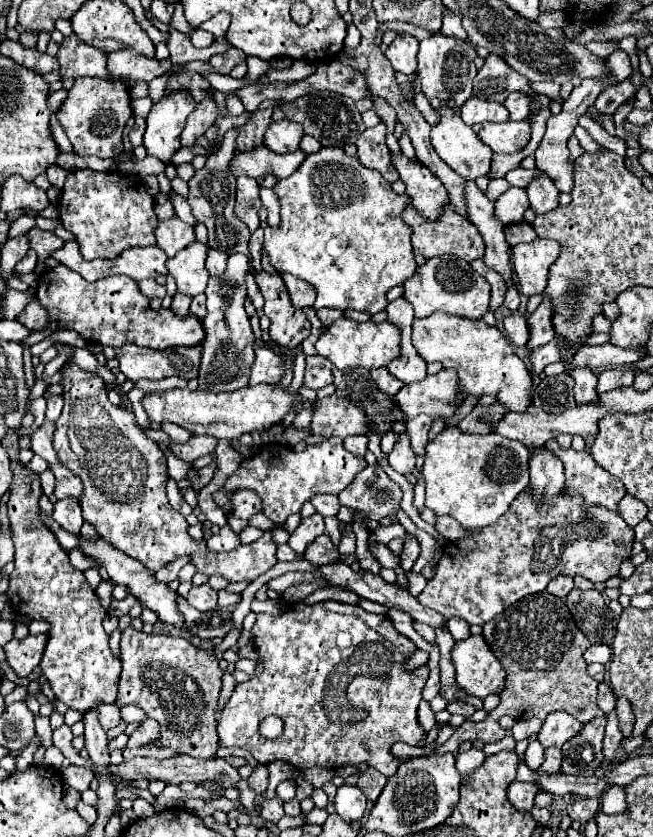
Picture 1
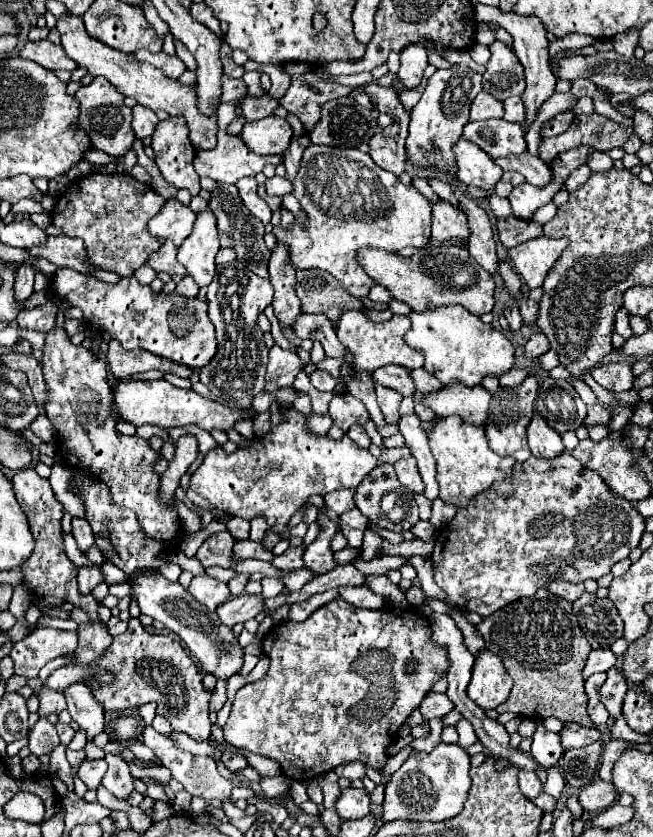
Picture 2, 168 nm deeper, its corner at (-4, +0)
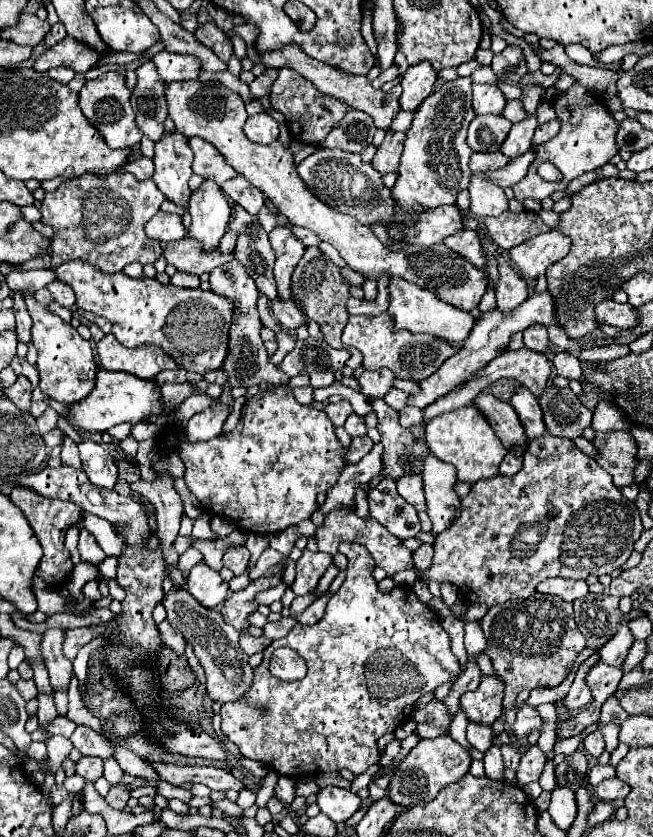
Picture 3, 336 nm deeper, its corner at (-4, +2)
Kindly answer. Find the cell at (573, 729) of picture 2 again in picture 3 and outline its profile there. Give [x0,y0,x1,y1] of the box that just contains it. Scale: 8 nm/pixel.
[583,730,605,758]

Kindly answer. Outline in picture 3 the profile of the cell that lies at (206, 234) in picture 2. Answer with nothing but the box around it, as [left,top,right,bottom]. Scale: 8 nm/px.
[189,180,231,252]

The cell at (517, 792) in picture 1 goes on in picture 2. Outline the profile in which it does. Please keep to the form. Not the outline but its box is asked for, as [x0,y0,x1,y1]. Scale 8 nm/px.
[517,770,543,800]

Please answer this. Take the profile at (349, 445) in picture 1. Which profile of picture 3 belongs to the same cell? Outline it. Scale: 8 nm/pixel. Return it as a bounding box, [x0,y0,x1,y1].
[345,414,367,436]

